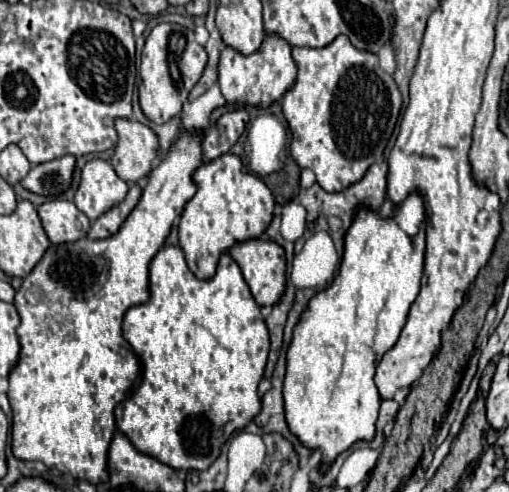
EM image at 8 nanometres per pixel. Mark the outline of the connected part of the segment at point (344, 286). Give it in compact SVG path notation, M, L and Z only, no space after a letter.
M419 191L391 209L391 215L359 209L345 233L345 253L333 283L315 293L287 351L283 385L291 433L311 451L321 451L321 473L357 441L373 441L379 415L375 367L399 339L409 307L421 289L425 249L425 207Z

